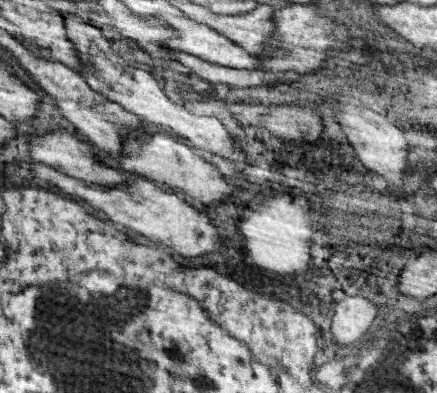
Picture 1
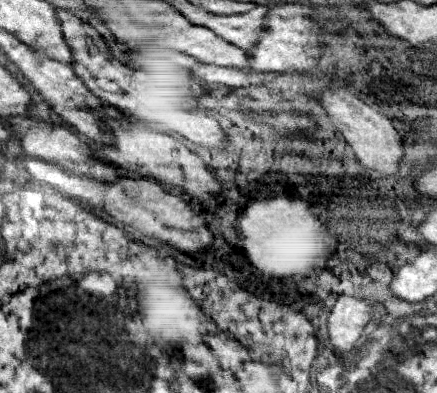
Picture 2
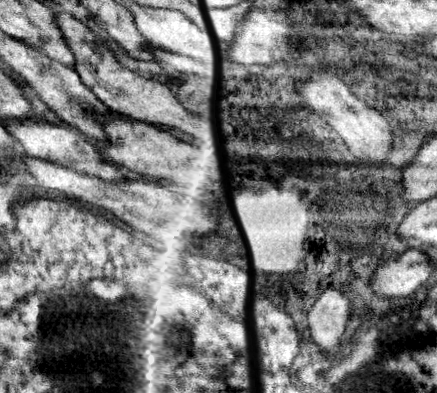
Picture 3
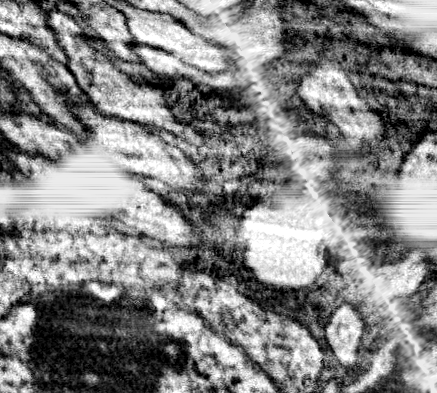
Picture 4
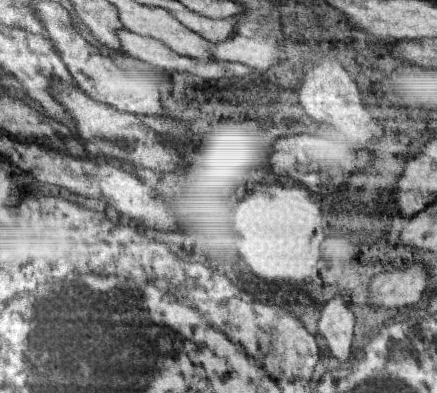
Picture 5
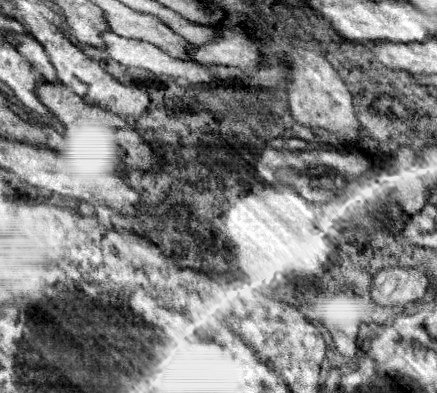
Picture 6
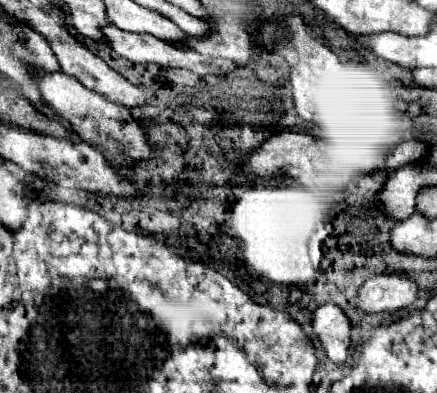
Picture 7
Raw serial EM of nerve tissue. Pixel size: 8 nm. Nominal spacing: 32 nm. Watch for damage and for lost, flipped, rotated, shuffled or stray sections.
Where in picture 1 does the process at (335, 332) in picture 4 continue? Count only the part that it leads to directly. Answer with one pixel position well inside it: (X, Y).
(355, 315)

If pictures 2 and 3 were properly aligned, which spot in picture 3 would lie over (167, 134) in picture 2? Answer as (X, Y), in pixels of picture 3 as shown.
(185, 140)

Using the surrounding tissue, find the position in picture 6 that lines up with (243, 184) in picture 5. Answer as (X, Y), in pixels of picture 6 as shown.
(236, 189)

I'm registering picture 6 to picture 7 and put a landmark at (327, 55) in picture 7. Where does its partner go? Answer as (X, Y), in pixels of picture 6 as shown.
(320, 60)

